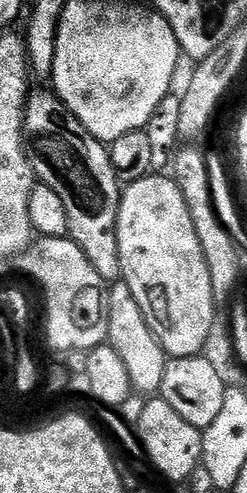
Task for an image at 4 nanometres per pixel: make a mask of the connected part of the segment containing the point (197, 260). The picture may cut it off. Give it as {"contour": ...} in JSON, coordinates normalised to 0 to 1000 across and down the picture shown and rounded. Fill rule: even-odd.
{"contour":[[[603,361],[575,365],[559,373],[514,375],[486,410],[486,519],[502,527],[498,558],[518,560],[518,584],[547,600],[567,594],[567,580],[607,580],[623,584],[623,629],[603,629],[591,637],[640,637],[640,645],[607,651],[611,657],[672,657],[672,665],[640,669],[640,661],[615,661],[636,688],[684,724],[717,732],[753,730],[761,724],[806,724],[830,712],[818,690],[834,688],[834,677],[866,677],[866,655],[874,641],[858,635],[858,625],[842,619],[842,604],[862,590],[854,572],[854,548],[842,544],[838,525],[822,515],[818,491],[806,489],[789,471],[785,442],[773,440],[753,402],[725,381],[709,363],[632,365]],[[721,604],[721,653],[704,645],[704,657],[680,657],[664,649],[664,625],[672,617],[713,617]]]}

